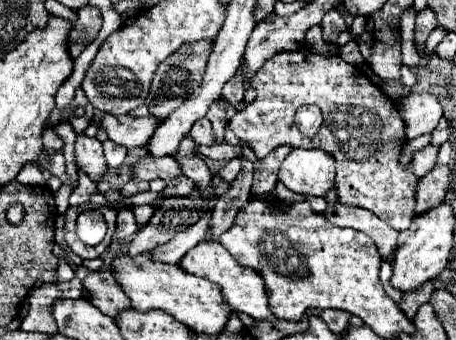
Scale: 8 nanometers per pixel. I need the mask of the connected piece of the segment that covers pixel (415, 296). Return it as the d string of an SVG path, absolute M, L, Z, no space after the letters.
M426 283L426 287L422 287L422 291L412 291L412 293L404 293L402 301L398 303L400 309L408 315L408 319L412 319L418 313L418 307L430 301L430 295L436 291L434 283Z

